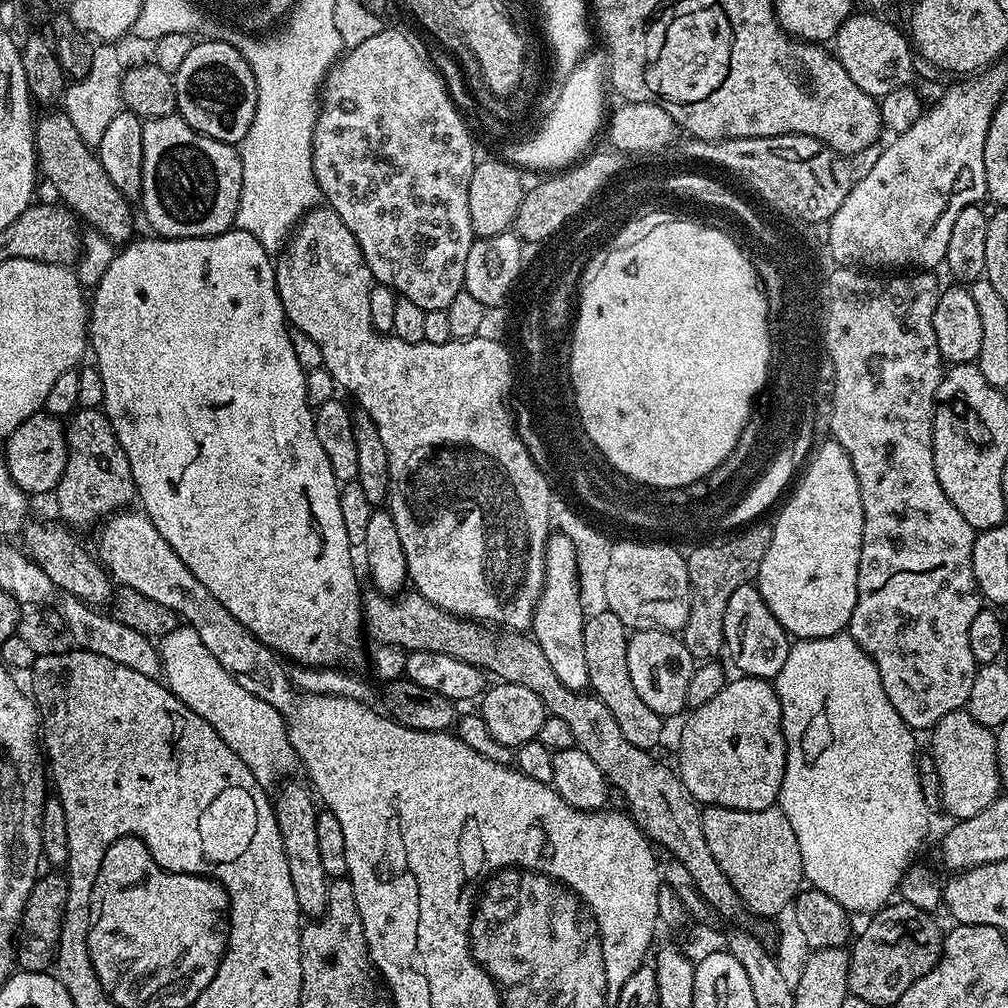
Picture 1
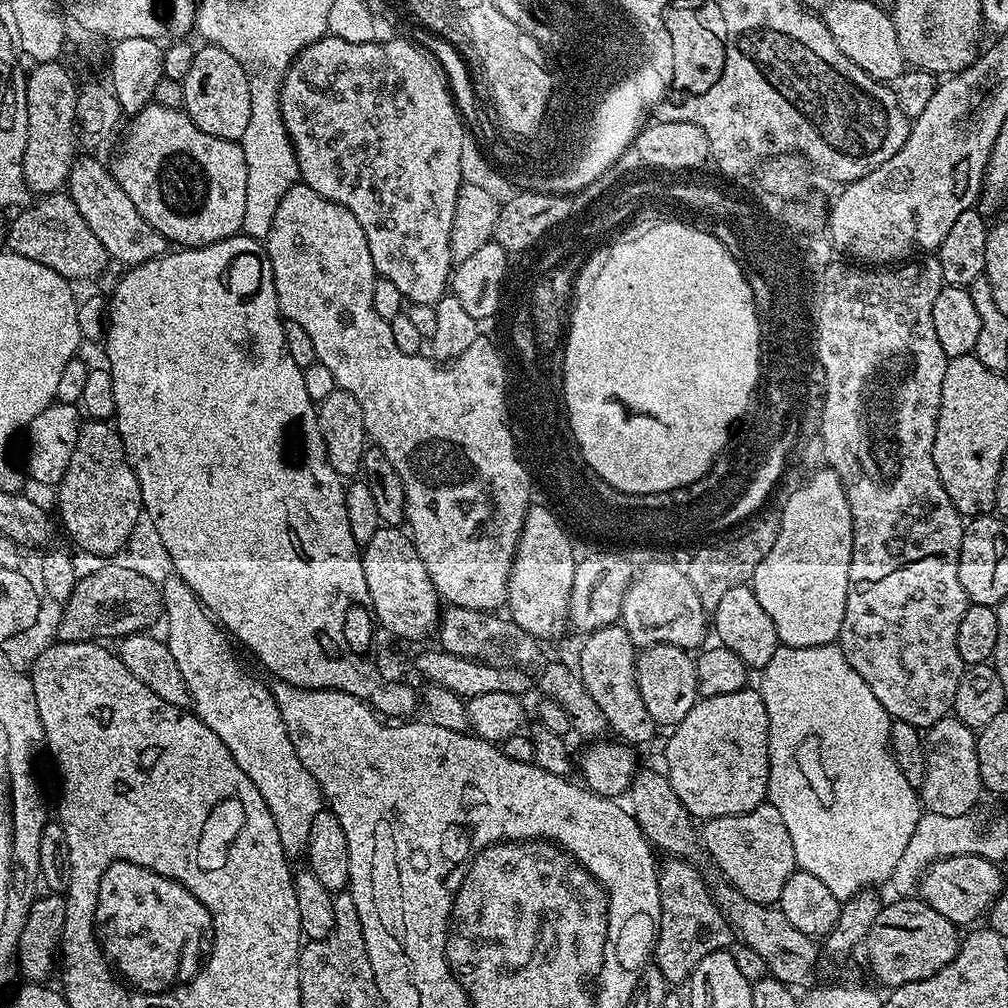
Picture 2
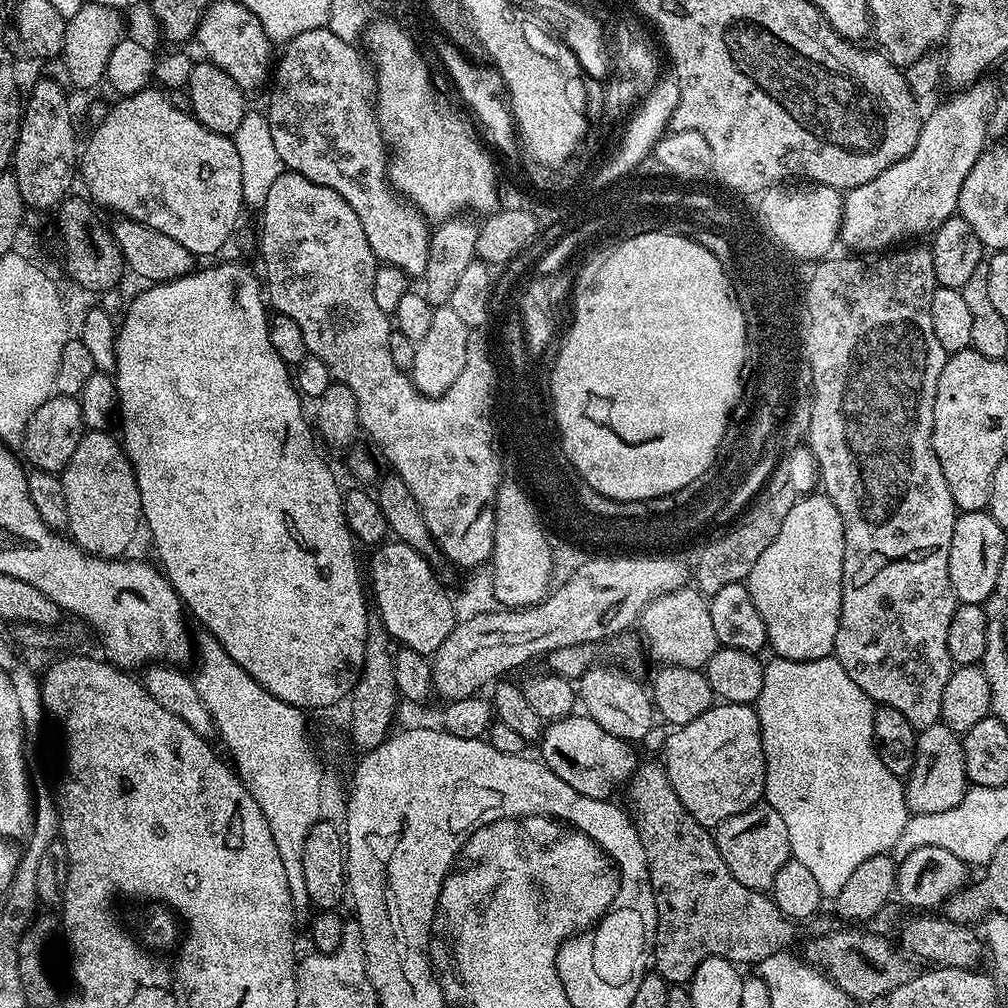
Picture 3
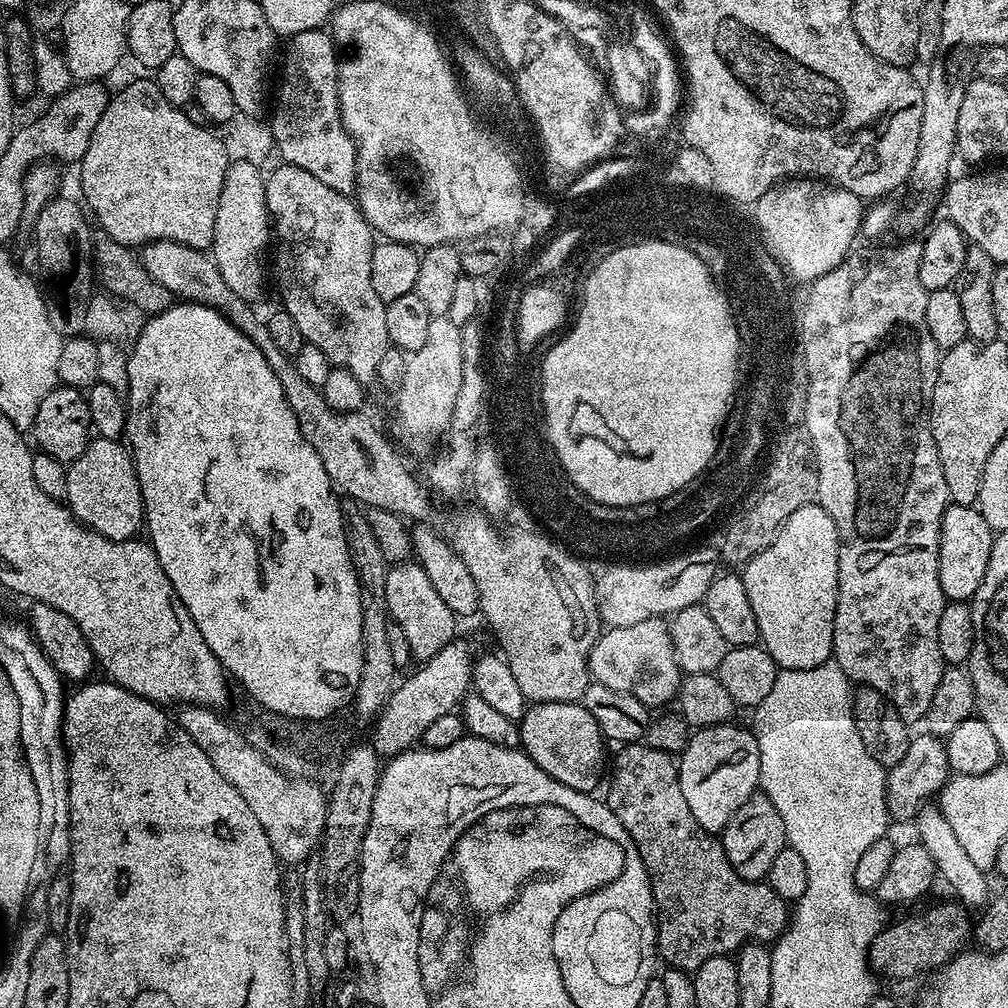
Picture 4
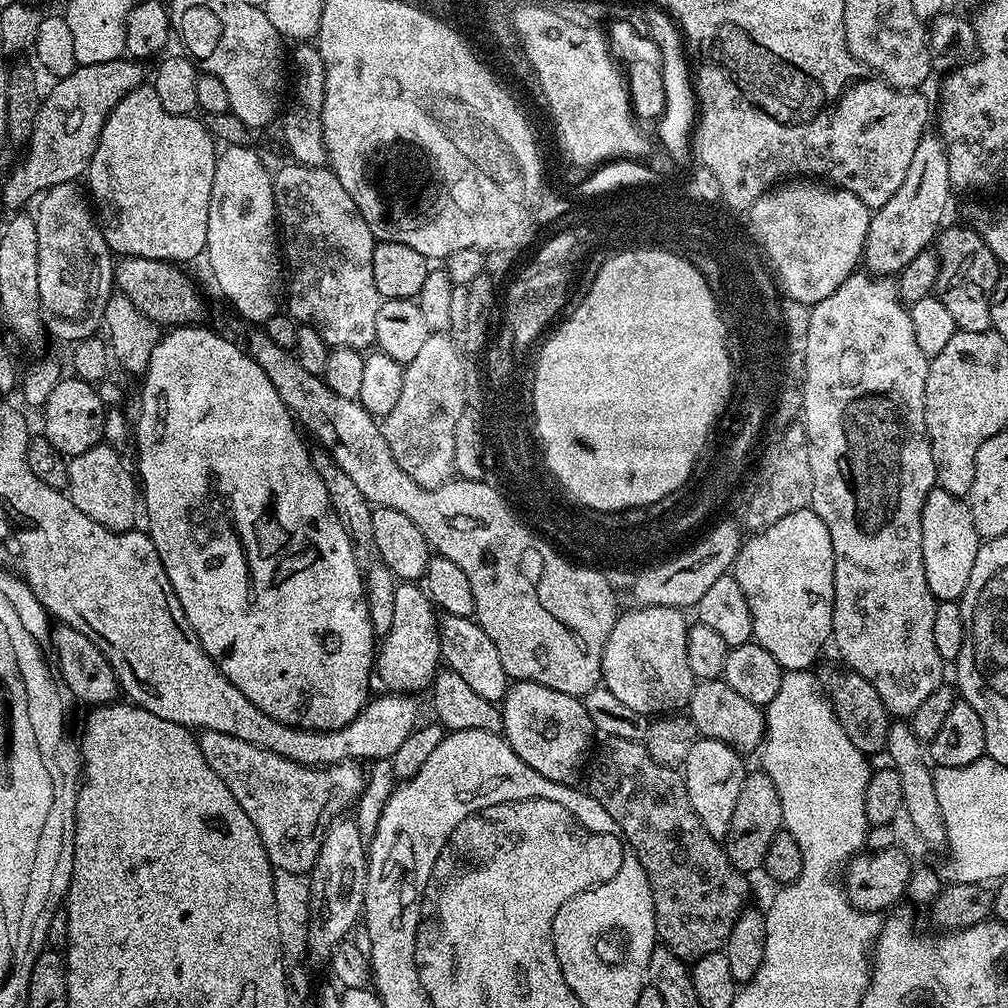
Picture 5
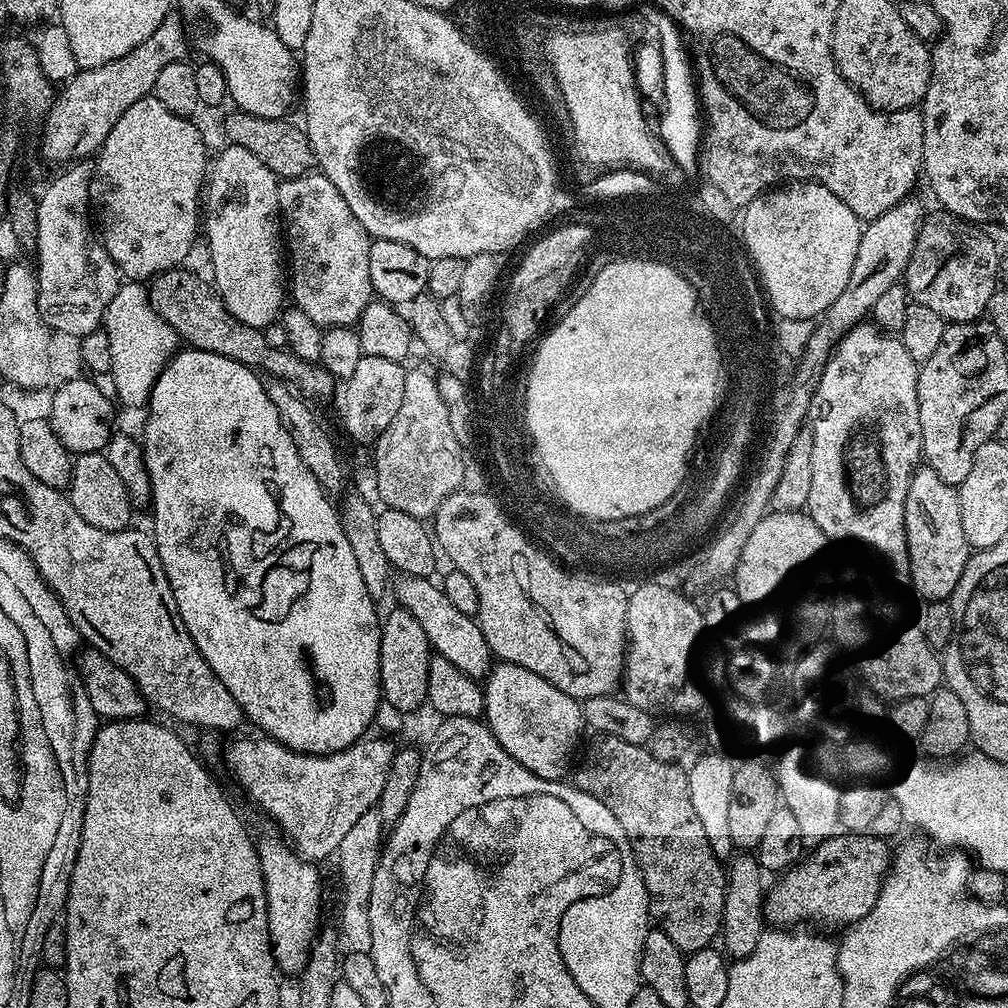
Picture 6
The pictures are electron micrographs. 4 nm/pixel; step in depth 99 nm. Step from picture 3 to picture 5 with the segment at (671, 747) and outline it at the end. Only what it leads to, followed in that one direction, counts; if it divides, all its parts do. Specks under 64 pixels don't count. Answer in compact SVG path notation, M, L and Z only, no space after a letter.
M697 738L690 746L682 765L684 785L690 794L690 802L702 818L702 826L715 840L723 842L730 830L730 818L734 818L734 805L742 791L742 782L748 777L749 769L744 768L745 757L721 740Z

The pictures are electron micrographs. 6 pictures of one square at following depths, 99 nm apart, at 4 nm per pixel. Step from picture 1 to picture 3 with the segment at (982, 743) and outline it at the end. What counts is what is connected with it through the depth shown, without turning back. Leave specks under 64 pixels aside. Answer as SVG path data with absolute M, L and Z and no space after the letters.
M943 722L919 729L914 766L908 772L904 785L904 797L909 813L918 816L942 814L942 810L951 810L953 806L958 806L969 787L961 733L950 730L950 726Z

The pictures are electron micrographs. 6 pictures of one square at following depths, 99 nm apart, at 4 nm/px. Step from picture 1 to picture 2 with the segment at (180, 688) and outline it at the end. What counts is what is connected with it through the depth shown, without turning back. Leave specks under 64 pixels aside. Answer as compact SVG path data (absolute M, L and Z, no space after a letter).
M177 572L168 576L166 586L160 587L160 593L163 594L166 626L164 641L183 674L196 715L226 743L235 762L258 787L278 827L285 855L290 858L301 855L308 847L314 817L323 811L324 799L320 784L302 765L286 734L286 726L271 689L242 670L223 629Z

